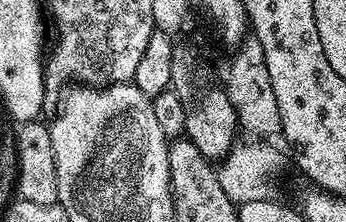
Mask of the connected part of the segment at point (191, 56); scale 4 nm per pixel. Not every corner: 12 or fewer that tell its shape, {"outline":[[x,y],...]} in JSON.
{"outline":[[175,43],[170,83],[185,135],[217,161],[239,131],[225,87],[192,45]]}

